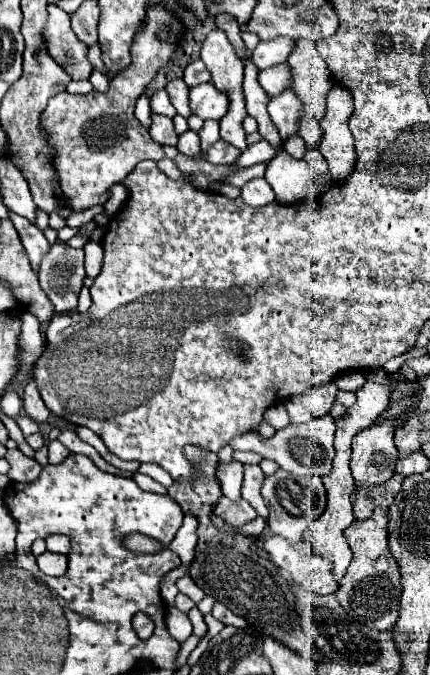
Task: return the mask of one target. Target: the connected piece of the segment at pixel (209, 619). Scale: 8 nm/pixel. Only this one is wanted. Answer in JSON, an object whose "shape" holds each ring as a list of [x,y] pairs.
{"shape":[[[206,613],[204,615],[204,621],[208,625],[208,639],[212,639],[214,635],[218,635],[224,629],[224,623],[222,621],[216,621],[216,617],[212,617],[212,613]]]}

